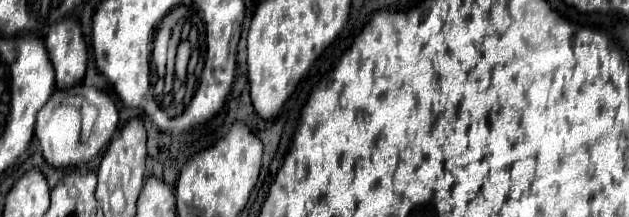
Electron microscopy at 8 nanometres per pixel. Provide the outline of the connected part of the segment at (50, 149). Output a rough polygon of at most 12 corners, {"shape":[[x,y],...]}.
{"shape":[[81,83],[55,89],[36,118],[46,164],[96,158],[118,129],[116,104]]}

